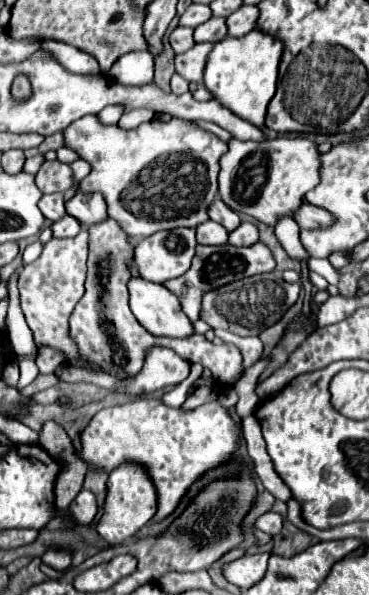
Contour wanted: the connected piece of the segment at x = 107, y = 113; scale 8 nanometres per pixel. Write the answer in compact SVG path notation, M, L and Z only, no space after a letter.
M107 106L97 116L101 118L103 124L115 124L115 122L119 122L121 114L123 114L123 106Z

